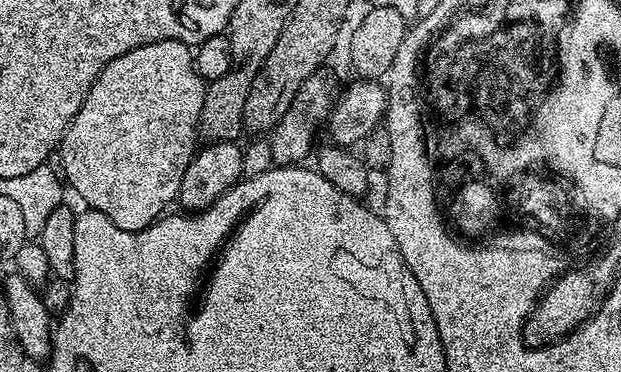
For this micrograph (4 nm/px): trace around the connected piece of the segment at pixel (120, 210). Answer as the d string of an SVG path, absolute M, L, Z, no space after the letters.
M160 40L139 46L127 54L119 54L104 70L99 74L99 78L93 84L93 88L87 94L79 114L69 124L69 129L65 131L65 137L62 138L59 145L59 157L61 156L60 171L63 173L63 180L70 188L77 191L77 196L85 204L90 204L92 211L99 216L111 218L119 230L131 230L138 232L148 228L154 220L158 219L166 211L169 203L177 200L177 195L183 182L183 174L191 162L193 153L199 147L199 137L197 127L199 126L199 110L203 110L203 94L205 93L206 81L201 79L200 74L193 65L194 49L190 45L179 42L178 40Z

